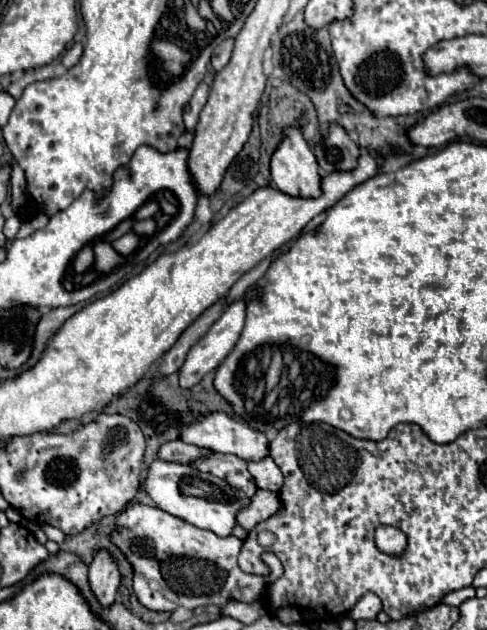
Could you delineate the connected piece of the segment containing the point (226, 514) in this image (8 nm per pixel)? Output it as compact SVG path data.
M154 460L150 464L148 476L144 482L144 490L146 490L146 496L158 508L170 512L172 516L184 518L186 522L190 522L198 528L212 530L216 536L220 537L230 536L232 528L236 526L236 514L250 504L250 498L248 498L248 502L244 502L244 498L240 498L240 494L236 494L236 490L232 490L232 486L228 486L228 482L220 482L220 478L212 478L212 474L200 474L200 470L192 470L192 466L188 466L188 464L174 464L174 462L160 462L160 460Z

